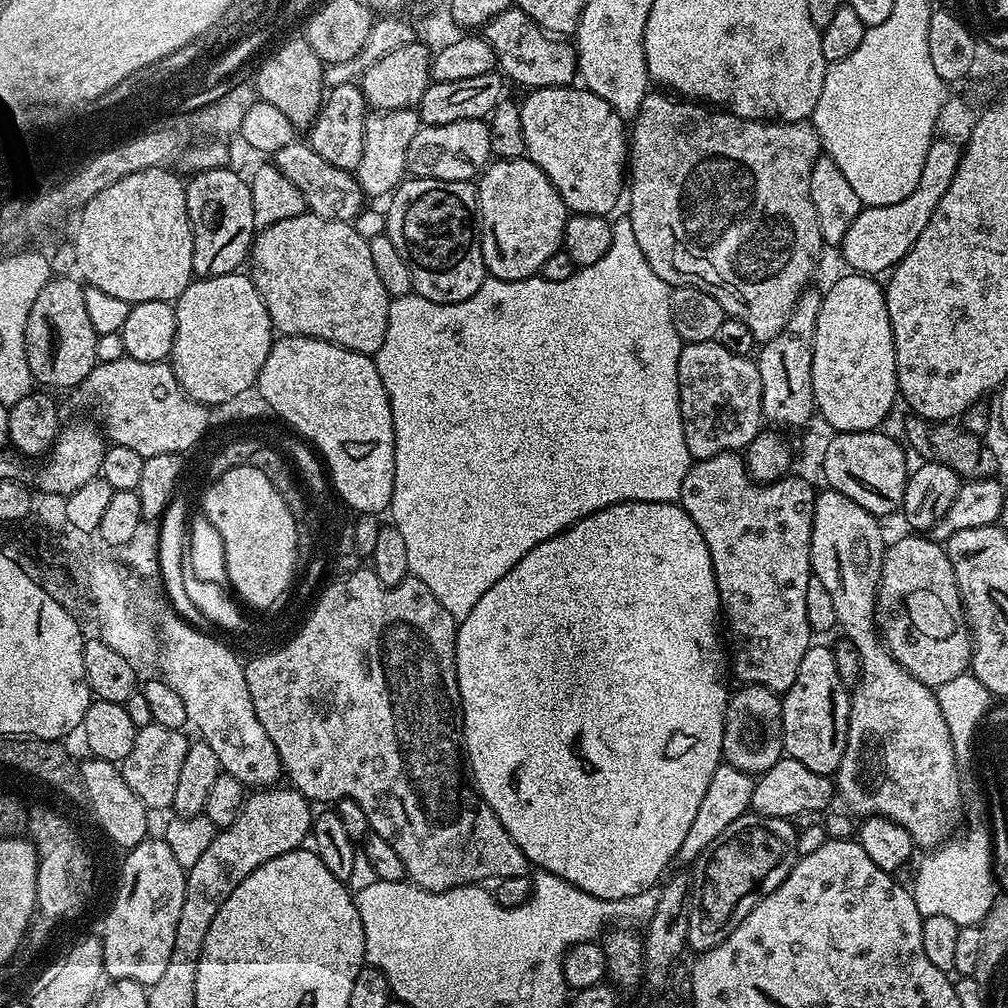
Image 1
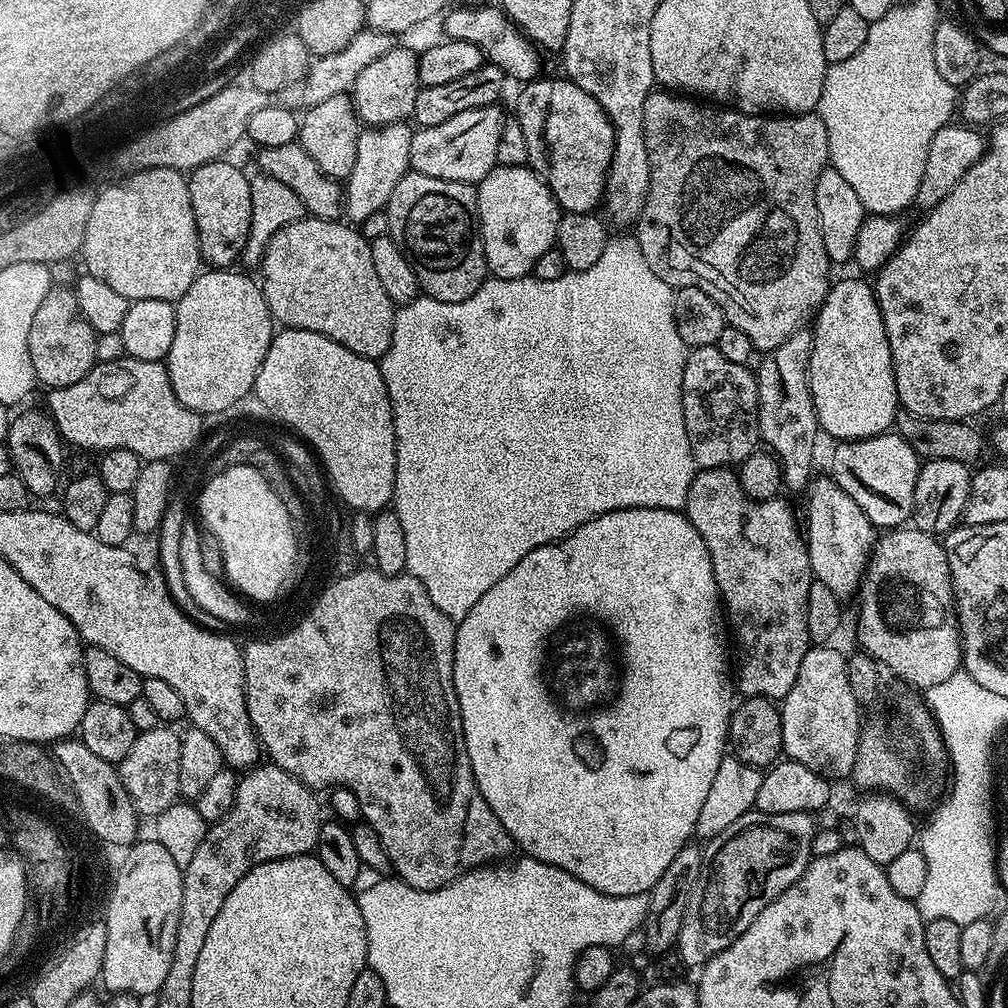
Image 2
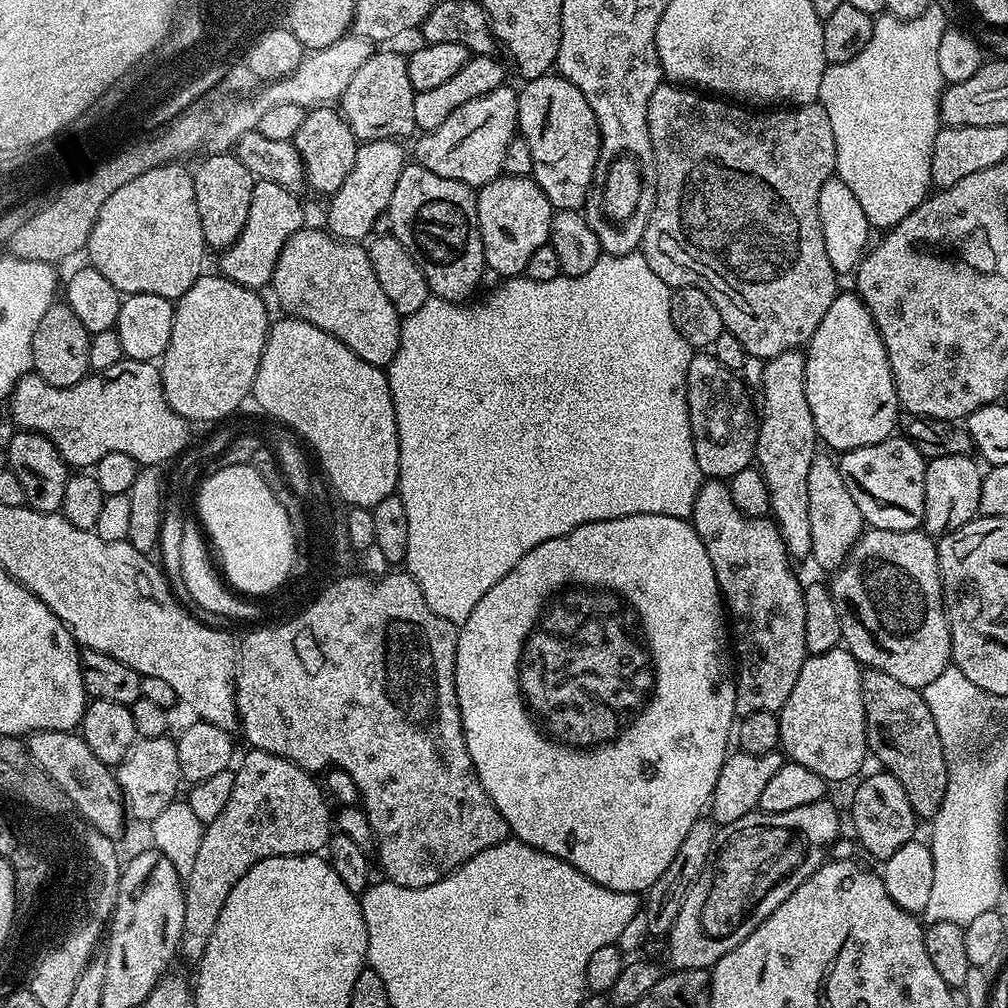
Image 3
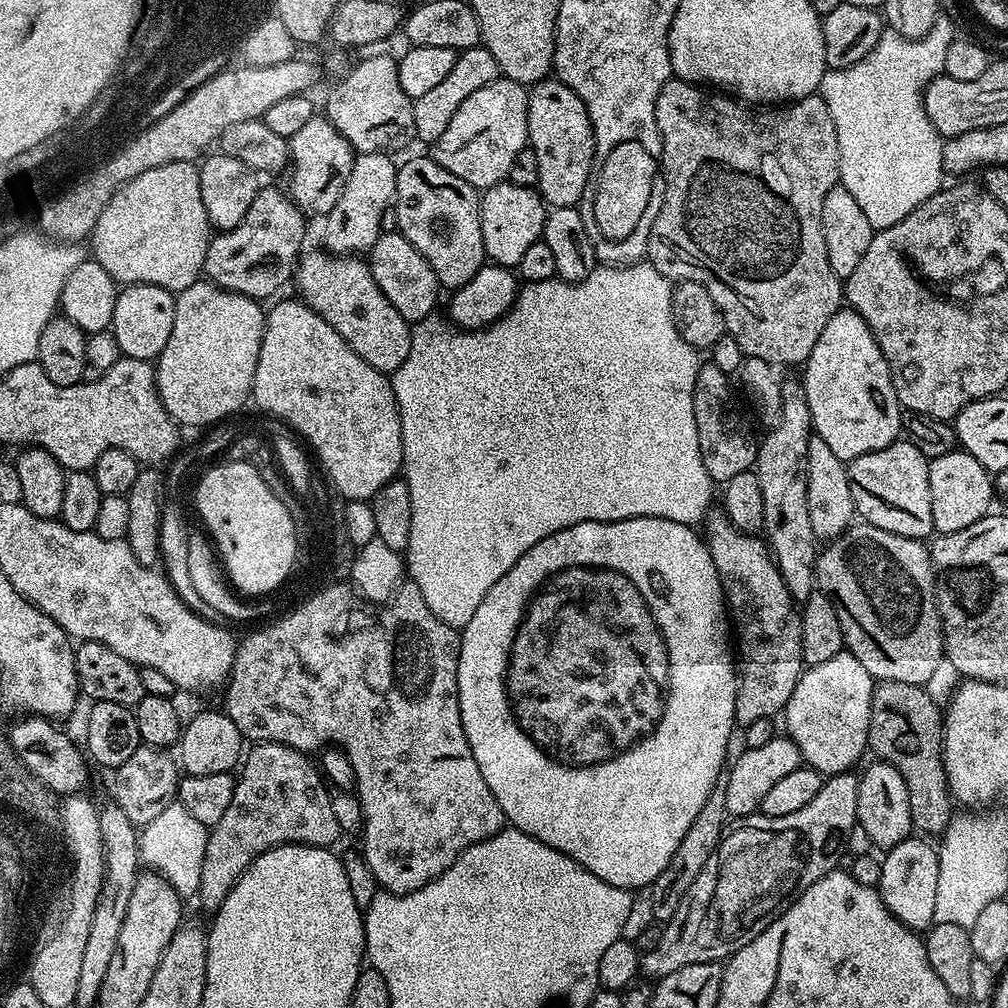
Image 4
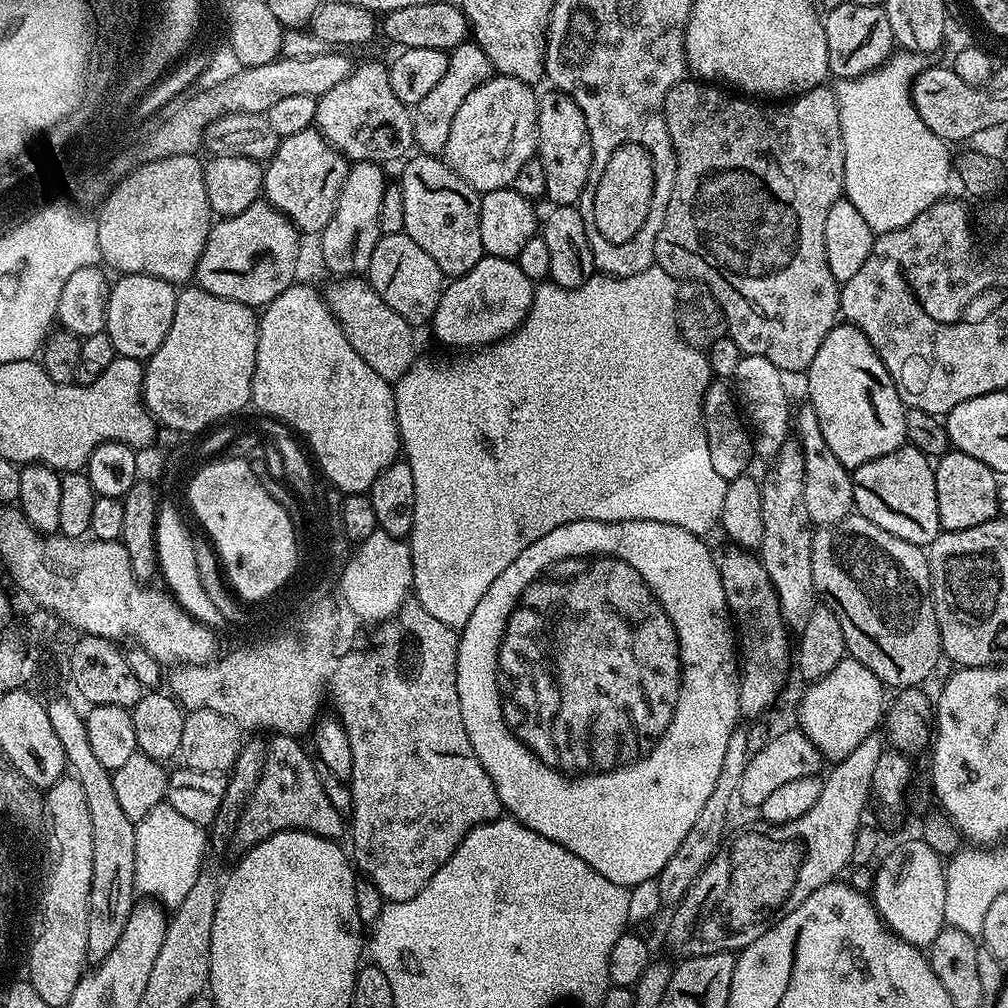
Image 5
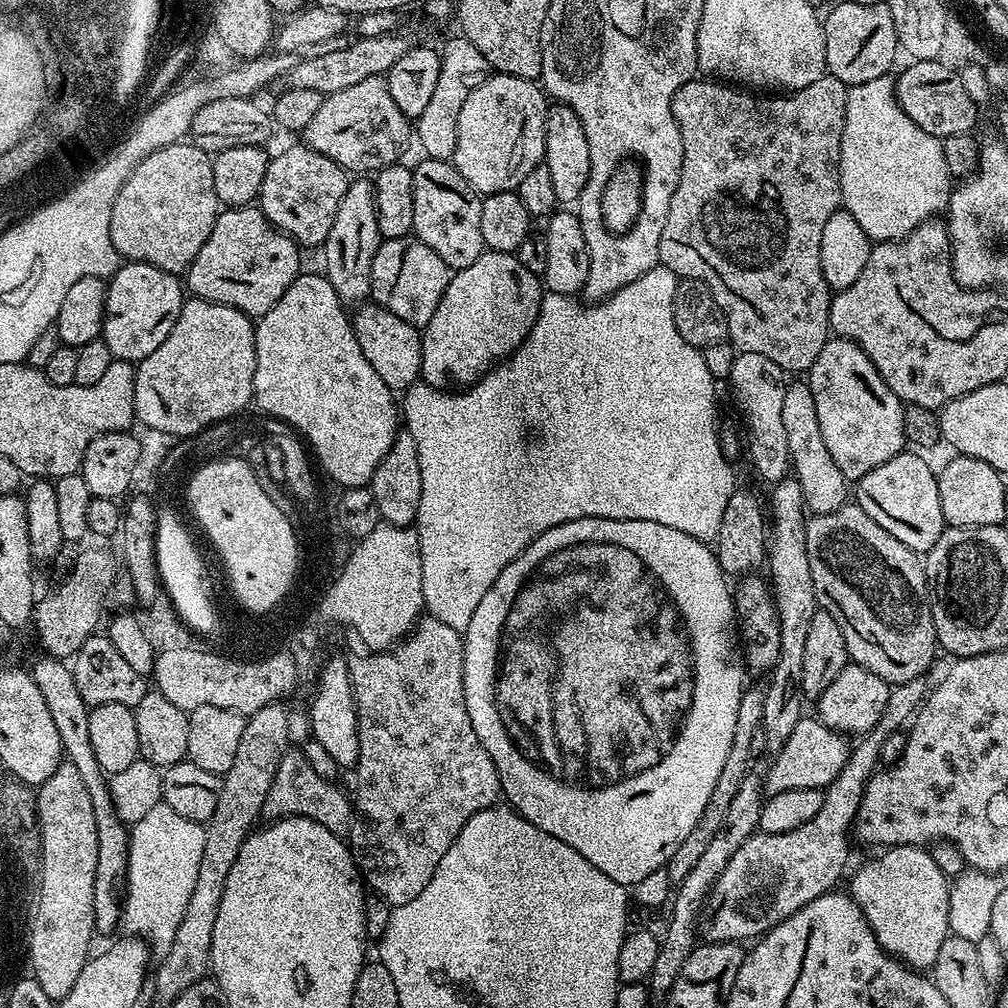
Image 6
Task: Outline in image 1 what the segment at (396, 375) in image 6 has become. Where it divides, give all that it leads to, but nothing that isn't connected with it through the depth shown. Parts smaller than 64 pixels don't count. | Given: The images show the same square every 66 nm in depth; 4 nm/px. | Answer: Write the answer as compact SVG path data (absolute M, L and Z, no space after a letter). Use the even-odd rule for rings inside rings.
M307 210L301 216L286 218L282 222L274 222L274 226L262 228L257 231L252 241L252 251L250 253L250 275L266 310L272 319L273 329L277 333L286 336L309 336L325 340L331 344L337 344L343 348L349 348L355 352L360 352L363 356L375 357L376 352L382 346L382 338L386 338L386 326L388 325L388 315L390 314L390 299L386 286L382 286L382 281L378 279L378 270L374 266L374 258L370 255L370 246L368 245L369 237L363 236L356 229L355 223L347 220L331 220L330 218L318 218Z

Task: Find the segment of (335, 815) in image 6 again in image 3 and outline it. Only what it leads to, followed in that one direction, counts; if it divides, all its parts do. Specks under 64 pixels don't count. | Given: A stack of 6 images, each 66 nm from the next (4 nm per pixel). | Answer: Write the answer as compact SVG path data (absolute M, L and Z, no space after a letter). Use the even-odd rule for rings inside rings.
M248 750L244 761L238 764L234 768L236 777L230 802L226 802L226 810L222 810L222 814L218 814L218 818L214 818L214 822L205 827L202 842L198 845L197 858L184 885L184 917L178 952L181 957L184 955L192 962L199 962L202 958L206 942L210 942L210 934L214 926L218 926L218 914L222 914L222 906L226 906L226 898L230 898L230 890L238 886L241 878L255 864L271 856L310 856L323 853L334 835L334 812L333 809L328 809L329 797L313 773L299 768L294 762L278 754L255 750Z

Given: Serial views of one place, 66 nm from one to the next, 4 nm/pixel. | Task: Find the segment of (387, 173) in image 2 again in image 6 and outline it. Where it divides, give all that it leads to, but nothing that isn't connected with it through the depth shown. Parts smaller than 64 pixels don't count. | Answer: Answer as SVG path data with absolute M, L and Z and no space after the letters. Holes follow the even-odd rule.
M368 178L353 179L346 194L342 194L342 202L338 202L338 214L334 214L334 226L330 226L330 234L322 245L325 268L323 271L341 301L356 306L369 299L372 290L372 263L381 239L373 181Z

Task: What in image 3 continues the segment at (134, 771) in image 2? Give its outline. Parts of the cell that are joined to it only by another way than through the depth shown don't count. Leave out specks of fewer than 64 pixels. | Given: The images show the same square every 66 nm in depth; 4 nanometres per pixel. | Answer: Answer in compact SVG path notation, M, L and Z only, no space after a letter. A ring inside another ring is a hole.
M171 735L158 738L137 738L134 746L126 750L126 758L115 765L116 781L124 796L124 807L127 815L136 820L150 822L166 810L177 799L176 791L182 785L180 767L178 766L178 746Z

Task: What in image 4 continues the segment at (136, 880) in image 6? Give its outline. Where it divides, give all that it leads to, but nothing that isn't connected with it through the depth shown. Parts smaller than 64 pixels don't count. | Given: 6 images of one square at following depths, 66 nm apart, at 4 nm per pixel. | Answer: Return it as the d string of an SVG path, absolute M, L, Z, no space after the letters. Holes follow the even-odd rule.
M173 802L154 818L154 822L143 825L140 837L140 858L151 871L159 872L170 882L170 886L181 896L195 897L200 891L202 858L206 854L209 829L194 819L186 806Z

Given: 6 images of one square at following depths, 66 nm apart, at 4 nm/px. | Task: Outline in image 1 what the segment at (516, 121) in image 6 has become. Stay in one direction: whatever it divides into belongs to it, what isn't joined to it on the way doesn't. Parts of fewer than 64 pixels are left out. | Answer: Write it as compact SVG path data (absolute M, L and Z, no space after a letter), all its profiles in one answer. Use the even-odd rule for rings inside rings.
M484 120L421 126L406 150L406 169L413 177L475 181L493 159L491 127Z

